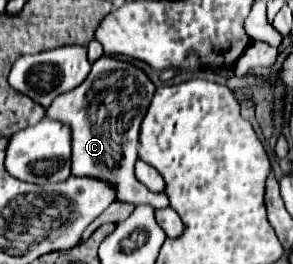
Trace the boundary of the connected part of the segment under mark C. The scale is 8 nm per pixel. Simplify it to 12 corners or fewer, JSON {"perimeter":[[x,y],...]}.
{"perimeter":[[103,55],[47,119],[73,131],[73,175],[117,199],[169,207],[135,179],[155,85]]}

